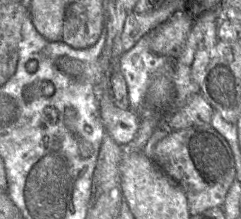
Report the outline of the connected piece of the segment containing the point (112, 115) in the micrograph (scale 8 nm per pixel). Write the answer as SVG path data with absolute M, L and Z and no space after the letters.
M100 93L99 110L106 133L119 146L126 146L134 140L140 125L137 112L119 108L113 97L105 93Z

